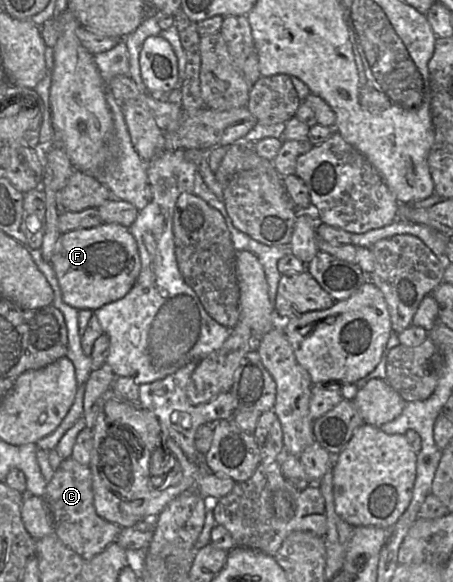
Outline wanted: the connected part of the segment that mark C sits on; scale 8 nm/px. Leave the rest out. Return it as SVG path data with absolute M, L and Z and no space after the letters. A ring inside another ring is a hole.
M73 458L62 460L55 470L50 482L46 485L44 498L53 519L54 534L69 549L83 560L89 560L115 543L121 528L101 518L94 508L92 476L88 466L82 465Z

